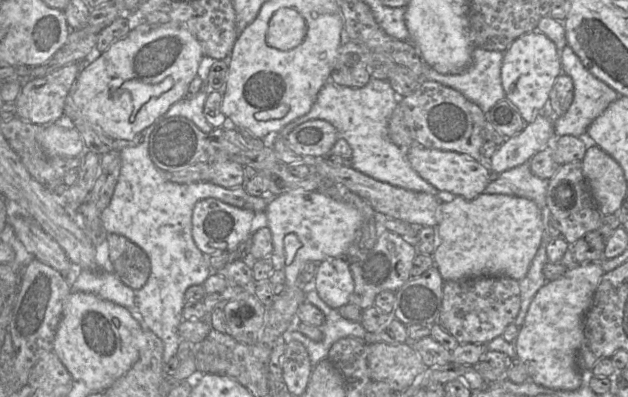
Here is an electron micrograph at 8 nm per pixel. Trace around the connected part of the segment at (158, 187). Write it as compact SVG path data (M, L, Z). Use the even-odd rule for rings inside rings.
M152 124L138 133L131 141L117 141L117 150L120 152L121 169L113 196L107 207L101 212L101 222L106 233L122 235L138 245L148 256L151 264L151 272L145 285L134 291L125 285L114 273L103 270L79 269L76 278L70 282L72 291L92 293L102 299L114 302L125 308L137 305L147 329L156 334L164 344L163 363L168 362L177 353L181 340L178 334L178 326L183 320L182 310L185 304L185 291L192 285L202 285L212 273L208 256L203 254L195 244L192 236L192 214L196 203L206 198L215 198L229 205L249 209L257 212L265 212L268 204L276 197L256 197L248 194L244 187L224 188L210 181L190 184L178 184L169 181L166 173L155 166L149 154L149 140L151 133L156 129Z

